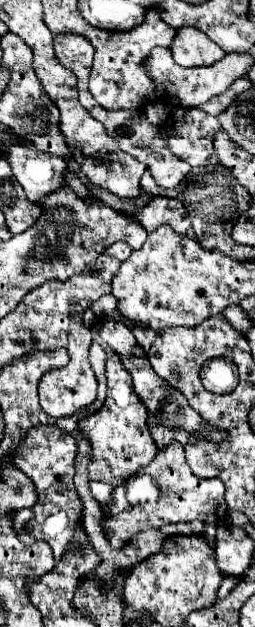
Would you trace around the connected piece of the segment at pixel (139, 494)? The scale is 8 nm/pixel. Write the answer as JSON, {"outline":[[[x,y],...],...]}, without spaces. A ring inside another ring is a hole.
{"outline":[[[170,442],[166,448],[162,448],[158,452],[158,456],[154,458],[154,462],[150,462],[144,470],[140,470],[140,474],[128,478],[122,486],[114,488],[112,494],[112,504],[106,506],[102,504],[108,520],[106,520],[106,538],[110,542],[112,548],[122,550],[126,546],[126,542],[130,542],[138,532],[144,532],[148,528],[160,528],[164,524],[172,524],[172,522],[190,522],[190,520],[200,520],[200,522],[208,522],[208,524],[224,524],[226,522],[226,504],[224,504],[224,484],[220,478],[198,478],[192,474],[186,458],[184,458],[184,448],[180,442]]]}

